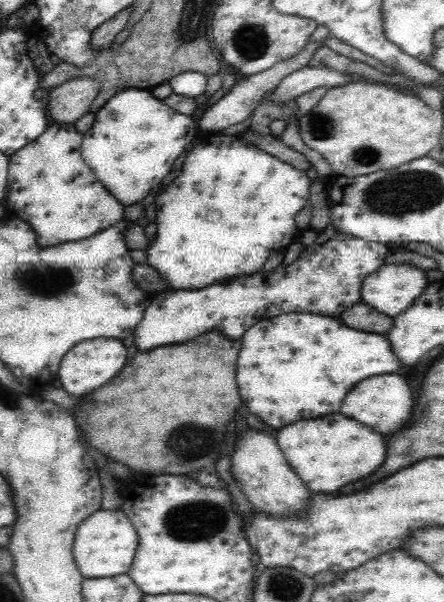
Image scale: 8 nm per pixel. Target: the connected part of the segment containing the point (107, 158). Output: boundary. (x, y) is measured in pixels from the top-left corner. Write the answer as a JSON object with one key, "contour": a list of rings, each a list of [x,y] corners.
{"contour":[[[124,89],[124,91],[118,91],[98,113],[96,113],[96,121],[94,121],[94,127],[88,131],[88,133],[84,133],[84,143],[82,143],[82,159],[88,163],[88,167],[96,173],[96,177],[102,181],[102,185],[104,185],[104,189],[108,189],[108,193],[112,193],[112,197],[114,199],[118,199],[124,207],[128,207],[128,205],[136,205],[136,203],[140,203],[140,201],[144,201],[146,199],[146,195],[150,193],[150,189],[156,185],[156,189],[158,189],[158,183],[164,179],[164,175],[168,175],[168,171],[170,171],[170,167],[172,167],[172,163],[186,151],[186,145],[190,145],[192,143],[192,139],[196,139],[200,135],[200,131],[198,131],[198,123],[194,123],[194,119],[192,117],[188,117],[188,115],[184,115],[184,113],[178,113],[178,111],[174,111],[172,107],[168,107],[164,101],[160,101],[158,97],[154,97],[152,93],[150,93],[150,89]]]}

